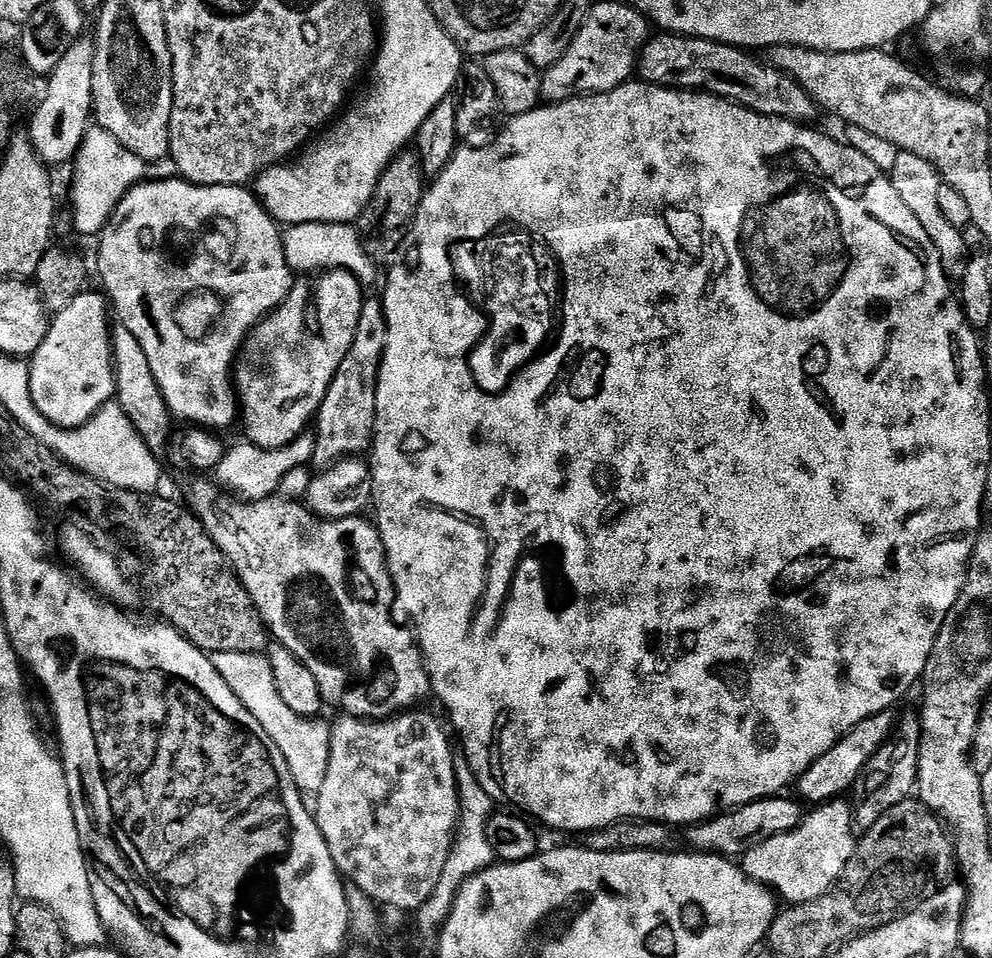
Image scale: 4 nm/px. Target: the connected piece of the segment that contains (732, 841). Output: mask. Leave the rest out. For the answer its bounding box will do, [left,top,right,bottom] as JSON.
[687,795,802,858]

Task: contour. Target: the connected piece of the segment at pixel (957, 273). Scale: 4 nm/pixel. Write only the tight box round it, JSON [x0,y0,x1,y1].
[890,151,970,282]

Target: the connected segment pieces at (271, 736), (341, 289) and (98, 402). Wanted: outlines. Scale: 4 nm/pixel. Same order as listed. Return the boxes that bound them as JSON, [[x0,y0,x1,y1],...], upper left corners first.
[[211,652,329,794],[234,270,366,448],[28,292,116,428]]

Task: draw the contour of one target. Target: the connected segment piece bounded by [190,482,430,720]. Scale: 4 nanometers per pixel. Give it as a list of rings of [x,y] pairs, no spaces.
[[[210,482],[209,484],[193,486],[190,508],[197,519],[200,520],[200,525],[204,527],[208,537],[215,542],[218,550],[228,561],[248,597],[252,599],[252,604],[256,607],[256,613],[260,616],[264,627],[268,629],[271,639],[275,643],[281,644],[286,650],[290,650],[290,654],[294,654],[294,658],[298,658],[298,662],[302,662],[302,666],[306,666],[306,670],[310,670],[310,674],[314,674],[321,701],[325,705],[333,704],[334,707],[341,708],[339,710],[341,713],[358,716],[365,720],[382,720],[415,709],[419,705],[416,704],[419,700],[429,699],[430,689],[426,673],[418,659],[417,645],[407,631],[404,633],[396,625],[397,617],[394,615],[396,589],[392,586],[392,575],[388,573],[384,544],[381,543],[375,527],[369,521],[367,524],[366,521],[362,520],[363,518],[357,518],[356,516],[346,517],[342,520],[319,519],[303,503],[283,498],[237,502],[231,495],[222,494],[221,489]]]

